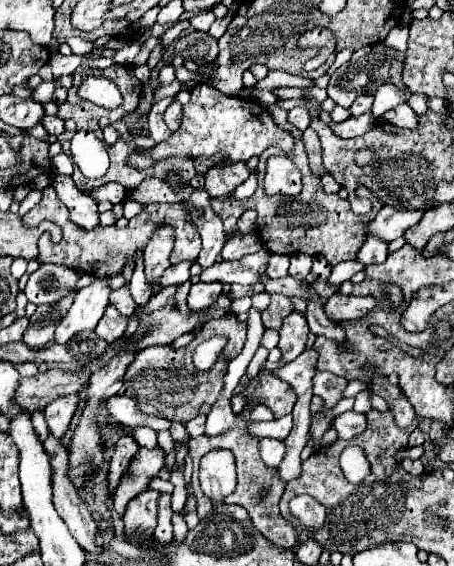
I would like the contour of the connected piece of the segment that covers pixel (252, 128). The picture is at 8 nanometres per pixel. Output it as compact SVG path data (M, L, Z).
M197 85L191 91L191 101L183 105L183 121L181 127L169 135L169 139L155 143L151 149L141 149L135 141L137 139L149 139L149 131L131 131L131 133L119 133L119 139L133 145L133 153L127 157L127 165L135 169L147 169L155 165L157 161L171 159L171 157L215 157L221 155L223 161L219 163L221 167L233 165L239 159L249 159L253 155L261 155L267 147L279 147L285 153L295 147L293 135L279 125L275 125L271 113L267 107L253 99L243 99L243 97L227 97L221 91L217 91L211 85Z

